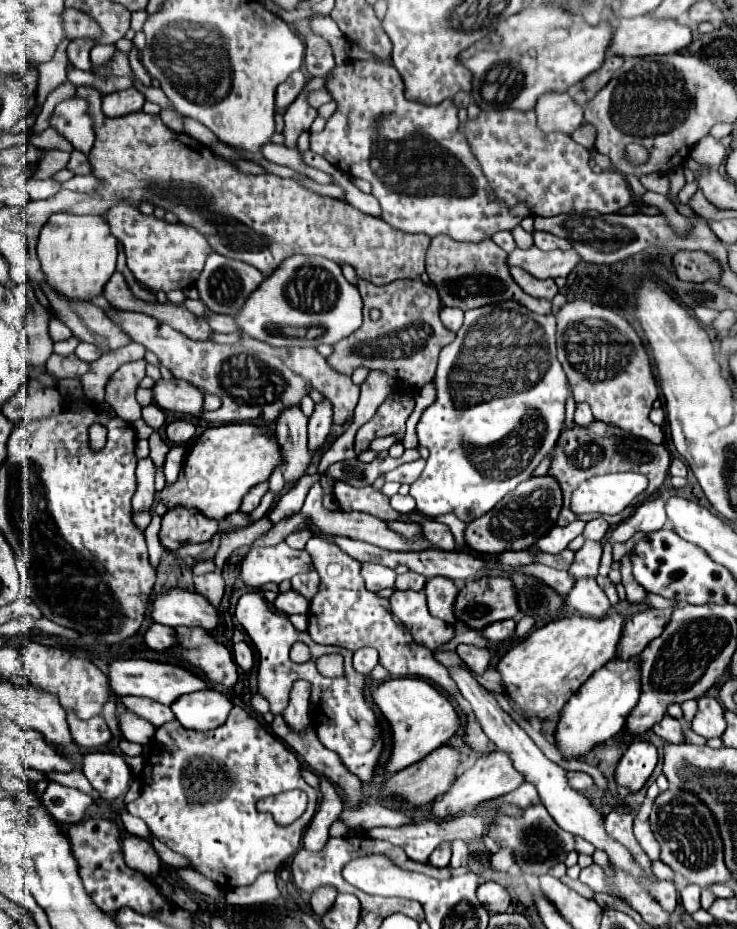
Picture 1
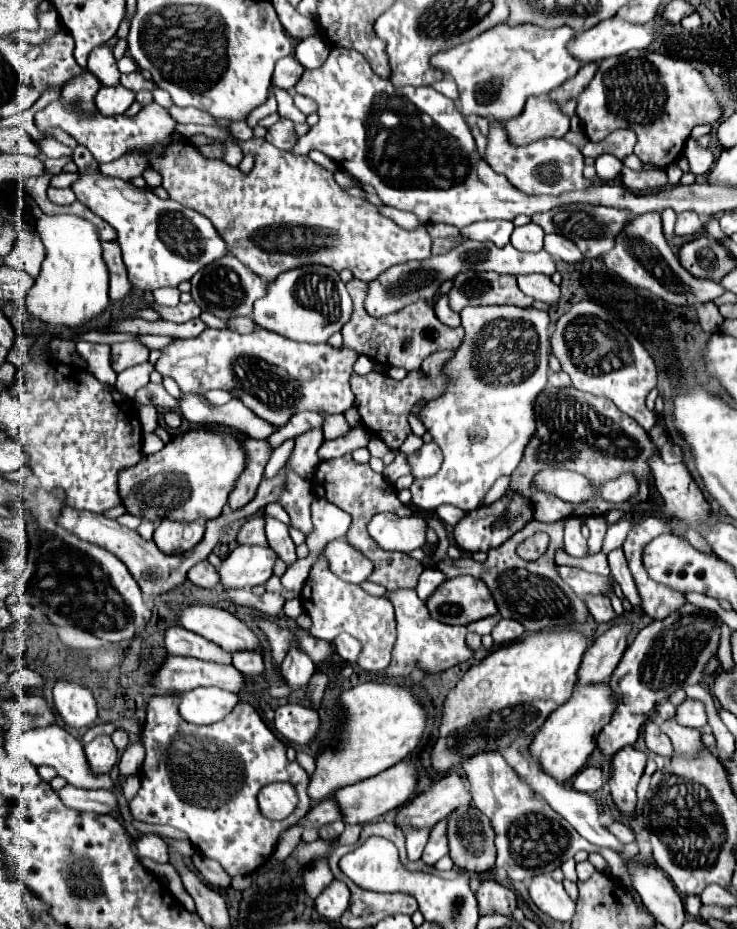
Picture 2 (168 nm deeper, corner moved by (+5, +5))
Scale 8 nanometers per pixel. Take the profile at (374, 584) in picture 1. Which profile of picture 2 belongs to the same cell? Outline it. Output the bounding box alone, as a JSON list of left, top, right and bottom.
[325,539,373,583]

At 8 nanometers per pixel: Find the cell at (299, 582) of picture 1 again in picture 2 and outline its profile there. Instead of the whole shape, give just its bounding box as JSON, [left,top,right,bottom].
[265,515,297,567]

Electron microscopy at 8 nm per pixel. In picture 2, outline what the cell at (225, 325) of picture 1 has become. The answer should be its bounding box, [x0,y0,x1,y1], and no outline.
[227,317,255,333]

